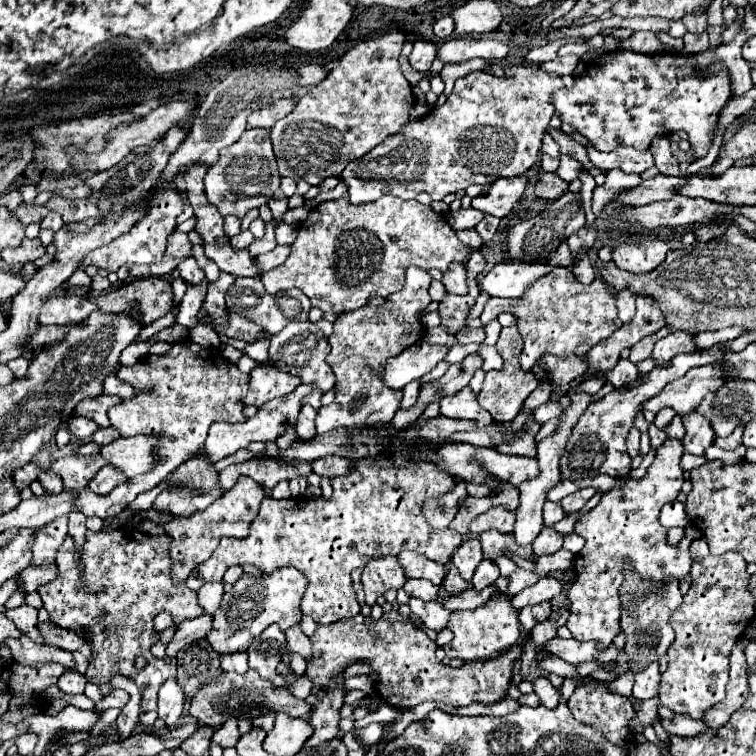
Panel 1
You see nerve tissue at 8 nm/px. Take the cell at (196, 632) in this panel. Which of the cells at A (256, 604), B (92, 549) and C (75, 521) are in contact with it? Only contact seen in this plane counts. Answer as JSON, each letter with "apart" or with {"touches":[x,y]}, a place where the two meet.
{"A":{"touches":[211,627]},"B":{"touches":[190,617]},"C":"apart"}

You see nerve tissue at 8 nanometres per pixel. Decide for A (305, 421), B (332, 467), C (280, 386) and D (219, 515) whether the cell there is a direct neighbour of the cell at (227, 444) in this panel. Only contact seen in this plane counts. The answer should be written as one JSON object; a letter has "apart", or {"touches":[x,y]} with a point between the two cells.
{"A":{"touches":[298,416]},"B":"apart","C":{"touches":[280,396]},"D":"apart"}

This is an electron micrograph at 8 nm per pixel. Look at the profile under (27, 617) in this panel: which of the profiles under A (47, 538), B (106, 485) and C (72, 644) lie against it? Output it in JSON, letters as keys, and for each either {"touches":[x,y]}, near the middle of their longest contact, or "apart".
{"A":"apart","B":"apart","C":{"touches":[39,632]}}

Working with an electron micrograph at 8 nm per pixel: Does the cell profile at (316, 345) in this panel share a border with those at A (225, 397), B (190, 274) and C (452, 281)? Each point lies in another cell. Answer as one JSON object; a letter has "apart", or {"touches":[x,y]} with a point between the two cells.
{"A":"apart","B":"apart","C":"apart"}

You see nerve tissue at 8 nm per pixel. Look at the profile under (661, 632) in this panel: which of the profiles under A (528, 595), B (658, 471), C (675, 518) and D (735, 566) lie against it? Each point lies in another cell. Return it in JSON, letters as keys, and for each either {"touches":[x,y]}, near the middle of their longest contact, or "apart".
{"A":"apart","B":{"touches":[639,578]},"C":"apart","D":{"touches":[671,626]}}

